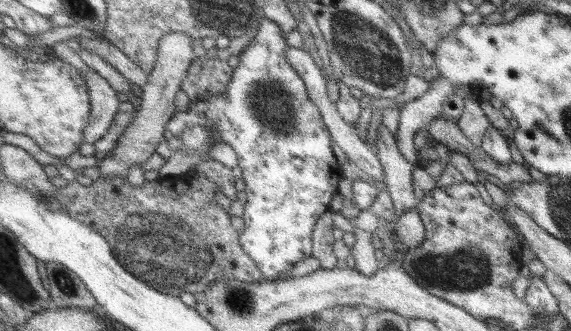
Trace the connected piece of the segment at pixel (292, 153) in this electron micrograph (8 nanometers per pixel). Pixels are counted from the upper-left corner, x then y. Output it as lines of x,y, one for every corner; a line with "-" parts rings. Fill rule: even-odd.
264,19
255,37
238,55
239,65
234,69
228,92
224,96
210,95
208,99
189,104
186,111
175,113
165,132
165,142
172,152
199,152
204,161
209,159
208,152
218,142
228,144
235,151
247,195
242,216
242,248
268,281
292,272
298,262
312,257
314,228
320,217
331,211
332,200
337,196
338,184
343,178
321,109
309,97
305,80
287,59
289,47
286,36
278,23
-
211,126
217,128
215,140
211,138

